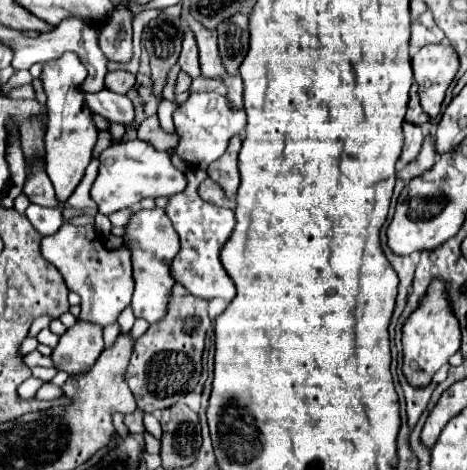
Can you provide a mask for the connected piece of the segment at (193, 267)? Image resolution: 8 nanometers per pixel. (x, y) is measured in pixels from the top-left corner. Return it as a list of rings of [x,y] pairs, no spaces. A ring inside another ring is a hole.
[[[189,167],[185,171],[185,177],[187,177],[185,191],[169,197],[169,203],[165,207],[165,213],[171,219],[173,229],[177,231],[181,239],[181,249],[171,263],[171,273],[175,275],[177,283],[183,283],[183,287],[187,287],[187,291],[191,291],[195,297],[201,297],[201,299],[223,297],[225,301],[231,301],[235,297],[235,285],[229,273],[225,271],[225,267],[221,265],[219,253],[233,233],[235,213],[233,209],[219,209],[211,203],[205,203],[197,195],[199,183],[207,177],[205,171]]]

